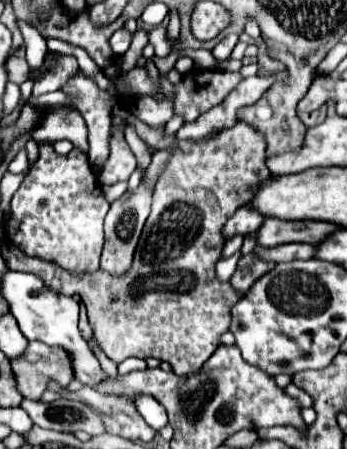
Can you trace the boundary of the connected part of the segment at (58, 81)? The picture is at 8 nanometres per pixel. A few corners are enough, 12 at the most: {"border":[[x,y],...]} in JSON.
{"border":[[46,52],[50,70],[36,82],[32,96],[60,90],[76,74],[74,56]]}

